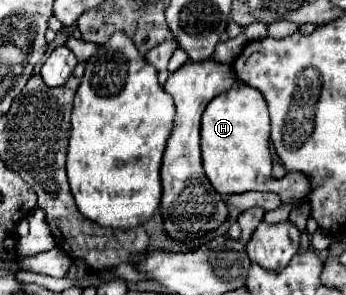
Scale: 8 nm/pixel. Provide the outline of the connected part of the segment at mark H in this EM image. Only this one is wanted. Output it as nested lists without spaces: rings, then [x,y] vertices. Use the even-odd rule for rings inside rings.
[[[245,83],[231,87],[217,95],[205,109],[201,119],[201,155],[207,179],[219,195],[245,193],[245,191],[273,191],[283,203],[295,203],[311,193],[311,179],[293,173],[281,179],[271,175],[273,157],[269,151],[269,129],[271,119],[267,101],[259,91]]]

